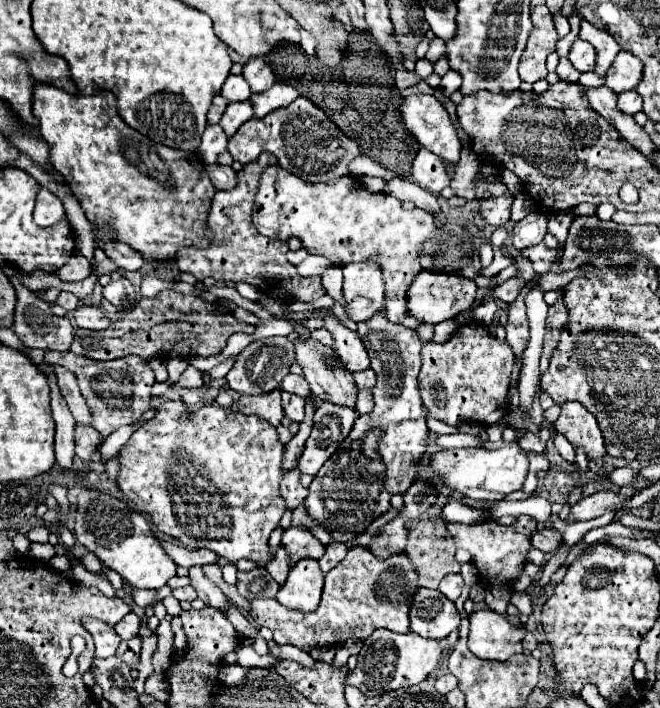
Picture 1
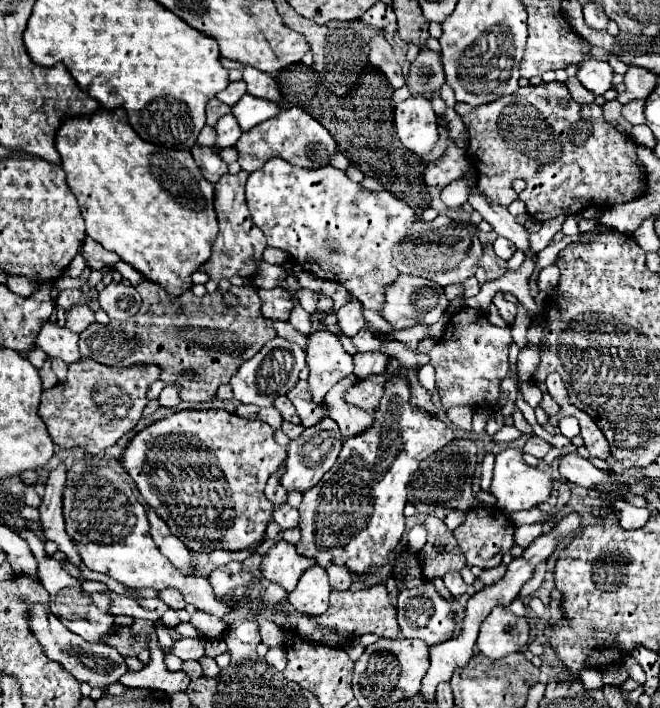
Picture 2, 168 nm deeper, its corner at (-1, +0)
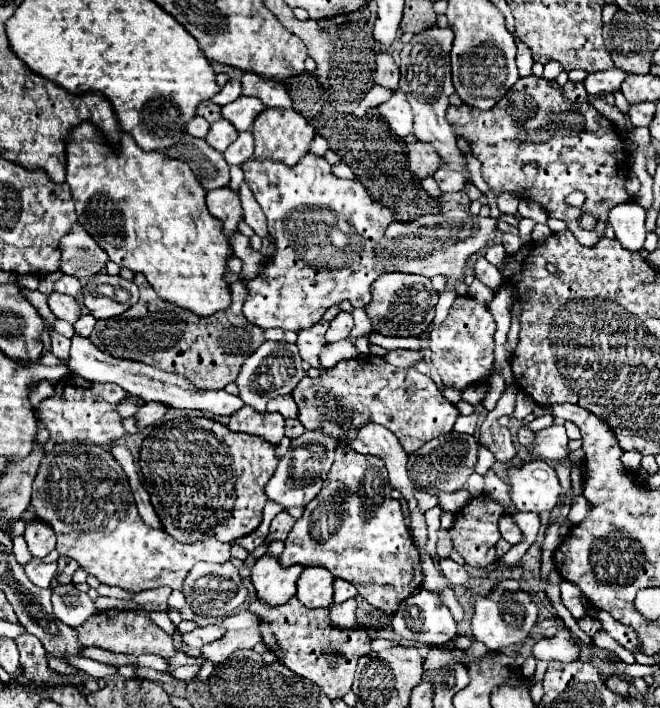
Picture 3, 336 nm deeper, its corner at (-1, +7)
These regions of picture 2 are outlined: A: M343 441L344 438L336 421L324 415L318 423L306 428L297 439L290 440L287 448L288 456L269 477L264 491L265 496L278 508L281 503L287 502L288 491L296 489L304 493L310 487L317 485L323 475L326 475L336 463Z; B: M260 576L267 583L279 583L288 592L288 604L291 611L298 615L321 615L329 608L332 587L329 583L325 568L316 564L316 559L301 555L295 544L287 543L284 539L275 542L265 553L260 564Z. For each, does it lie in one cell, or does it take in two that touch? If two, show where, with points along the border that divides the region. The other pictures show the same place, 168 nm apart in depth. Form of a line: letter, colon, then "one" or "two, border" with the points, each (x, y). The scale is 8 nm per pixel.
A: two, border (285, 461), (285, 470), (280, 477), (280, 482), (286, 492)
B: two, border (315, 564), (309, 566), (300, 575), (290, 593)

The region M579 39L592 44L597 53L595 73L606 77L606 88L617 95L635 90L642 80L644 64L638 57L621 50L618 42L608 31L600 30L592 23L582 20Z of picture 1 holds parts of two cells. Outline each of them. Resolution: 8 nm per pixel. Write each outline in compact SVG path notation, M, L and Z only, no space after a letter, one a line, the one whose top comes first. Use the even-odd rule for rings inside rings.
M585 20L580 23L579 39L588 41L596 49L595 73L602 77L606 76L606 72L618 56L618 52L621 51L618 42L613 39L612 35L608 34L608 31L600 30Z
M621 50L606 72L605 86L609 91L621 95L625 91L635 90L643 73L644 64L640 59L629 51Z

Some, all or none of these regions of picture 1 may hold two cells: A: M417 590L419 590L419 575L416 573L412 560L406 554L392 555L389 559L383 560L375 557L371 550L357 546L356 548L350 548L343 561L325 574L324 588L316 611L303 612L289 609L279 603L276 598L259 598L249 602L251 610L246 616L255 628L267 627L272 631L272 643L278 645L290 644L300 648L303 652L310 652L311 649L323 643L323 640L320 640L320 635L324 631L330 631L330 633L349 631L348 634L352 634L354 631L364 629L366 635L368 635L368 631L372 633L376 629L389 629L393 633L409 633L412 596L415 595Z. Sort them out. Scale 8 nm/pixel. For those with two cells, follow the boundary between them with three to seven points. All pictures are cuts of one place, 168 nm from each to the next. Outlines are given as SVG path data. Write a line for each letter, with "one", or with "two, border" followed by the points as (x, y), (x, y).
A: one

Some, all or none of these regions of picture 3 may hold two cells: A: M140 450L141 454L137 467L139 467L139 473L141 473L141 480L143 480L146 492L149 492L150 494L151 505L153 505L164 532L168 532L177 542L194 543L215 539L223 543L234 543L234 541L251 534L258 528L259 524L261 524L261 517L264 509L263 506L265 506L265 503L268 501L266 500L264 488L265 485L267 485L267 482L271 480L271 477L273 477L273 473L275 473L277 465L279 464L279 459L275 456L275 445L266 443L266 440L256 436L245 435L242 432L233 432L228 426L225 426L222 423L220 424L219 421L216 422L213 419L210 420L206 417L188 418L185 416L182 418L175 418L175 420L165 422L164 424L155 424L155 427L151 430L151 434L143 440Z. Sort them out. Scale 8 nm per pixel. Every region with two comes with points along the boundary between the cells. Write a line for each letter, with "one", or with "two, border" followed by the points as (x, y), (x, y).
A: one

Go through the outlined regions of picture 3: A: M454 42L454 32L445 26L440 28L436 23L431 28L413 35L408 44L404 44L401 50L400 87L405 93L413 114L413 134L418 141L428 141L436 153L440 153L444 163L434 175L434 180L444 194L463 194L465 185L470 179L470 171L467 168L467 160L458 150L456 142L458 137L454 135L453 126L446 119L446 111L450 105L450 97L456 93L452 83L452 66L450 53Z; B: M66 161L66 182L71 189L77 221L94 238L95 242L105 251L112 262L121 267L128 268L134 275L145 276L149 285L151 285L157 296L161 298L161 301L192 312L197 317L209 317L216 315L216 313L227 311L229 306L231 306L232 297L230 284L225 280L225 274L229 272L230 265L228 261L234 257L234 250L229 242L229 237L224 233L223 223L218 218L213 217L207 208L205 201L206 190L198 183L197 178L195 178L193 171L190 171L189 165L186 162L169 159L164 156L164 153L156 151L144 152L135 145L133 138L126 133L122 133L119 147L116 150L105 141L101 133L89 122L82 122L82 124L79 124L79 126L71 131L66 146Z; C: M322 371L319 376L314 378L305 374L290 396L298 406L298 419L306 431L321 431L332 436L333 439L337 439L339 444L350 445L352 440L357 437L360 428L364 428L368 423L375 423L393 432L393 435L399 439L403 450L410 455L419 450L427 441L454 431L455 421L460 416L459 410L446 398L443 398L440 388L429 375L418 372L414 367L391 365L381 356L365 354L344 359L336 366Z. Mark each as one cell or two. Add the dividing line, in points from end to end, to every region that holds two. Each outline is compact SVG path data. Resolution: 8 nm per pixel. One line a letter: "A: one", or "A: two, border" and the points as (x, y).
A: two, border (442, 167), (455, 168), (461, 171), (468, 180)
B: one
C: one

